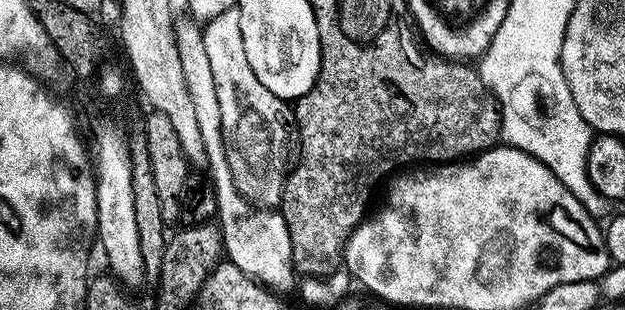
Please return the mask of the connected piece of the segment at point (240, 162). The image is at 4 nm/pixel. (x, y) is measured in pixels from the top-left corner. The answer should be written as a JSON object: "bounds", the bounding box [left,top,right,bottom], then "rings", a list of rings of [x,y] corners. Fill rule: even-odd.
{"bounds":[203,16,291,204],"rings":[[[225,16],[225,24],[215,24],[215,18],[208,19],[204,23],[204,33],[203,43],[208,63],[211,64],[222,116],[221,130],[224,134],[226,160],[230,165],[234,184],[246,201],[269,204],[272,198],[274,201],[279,179],[286,173],[285,157],[289,154],[289,134],[291,138],[290,123],[289,126],[285,123],[286,103],[267,92],[267,88],[259,84],[255,72],[251,72],[251,64],[247,64],[247,52],[243,52],[243,40],[236,17]]]}

